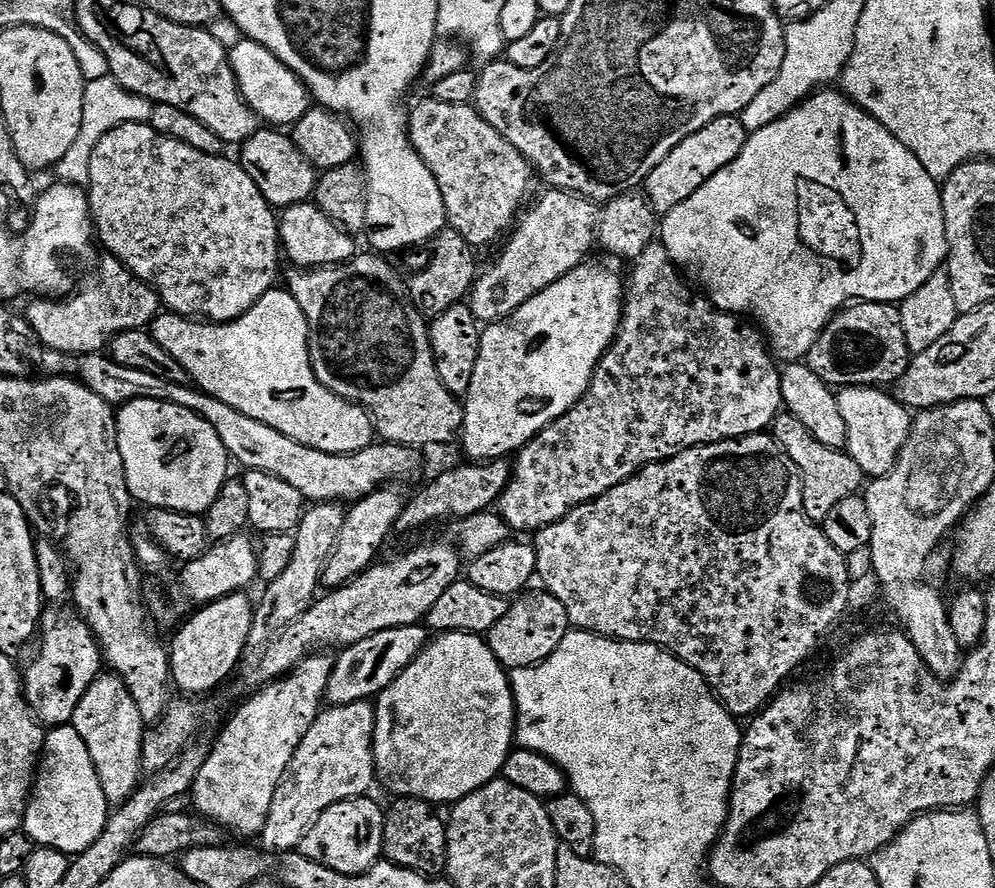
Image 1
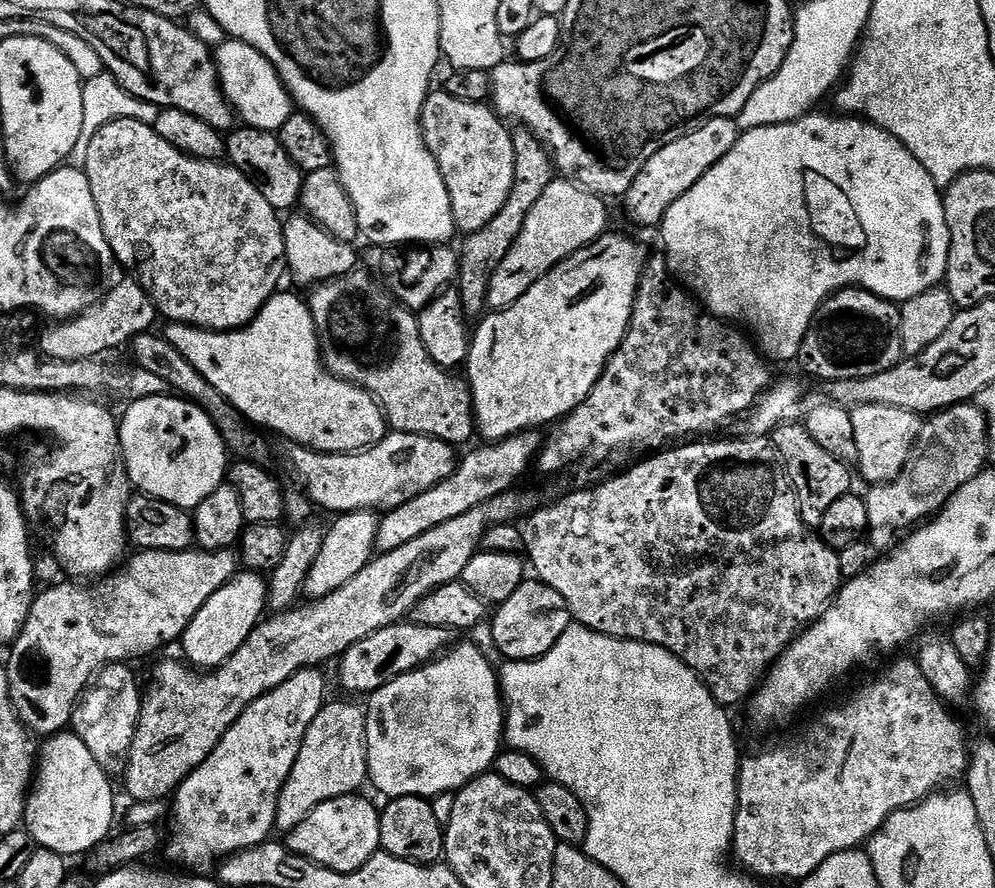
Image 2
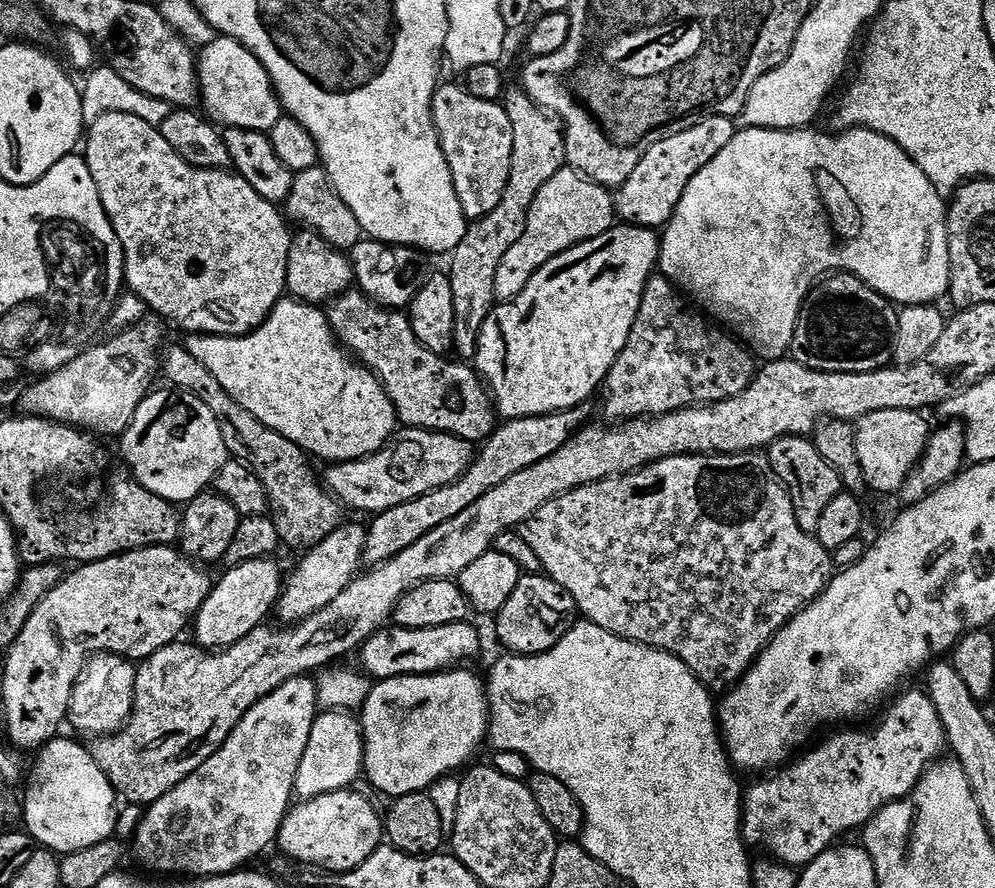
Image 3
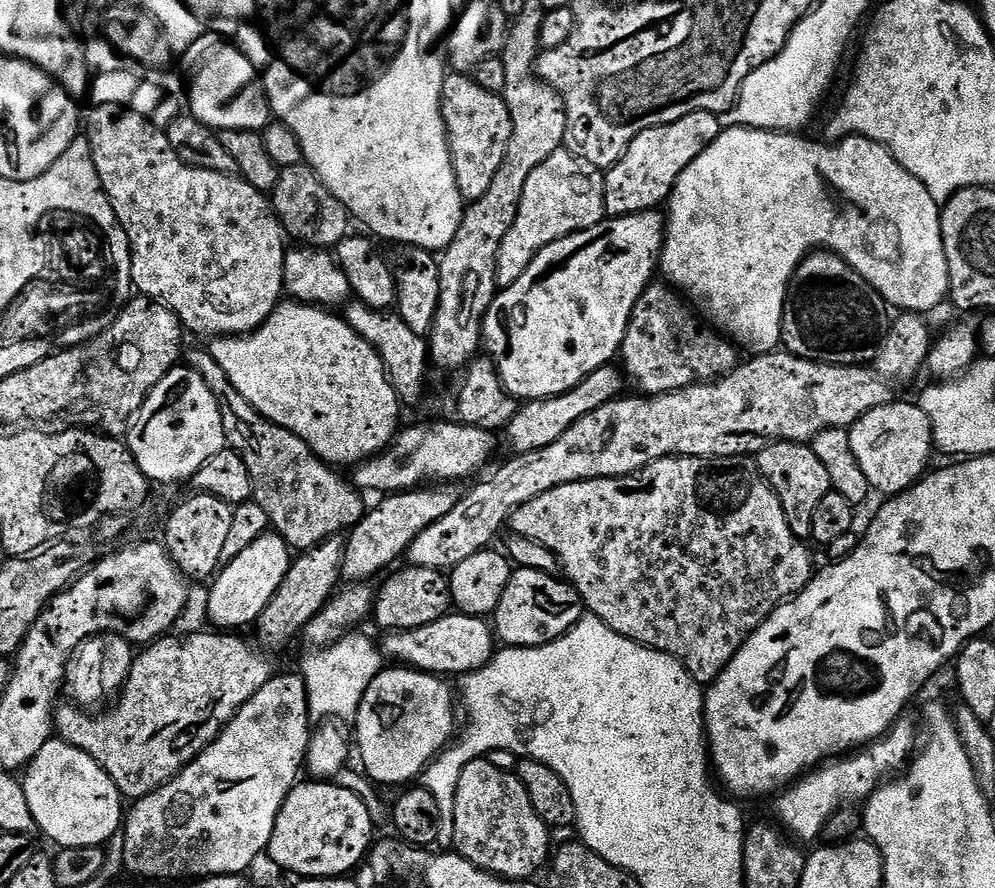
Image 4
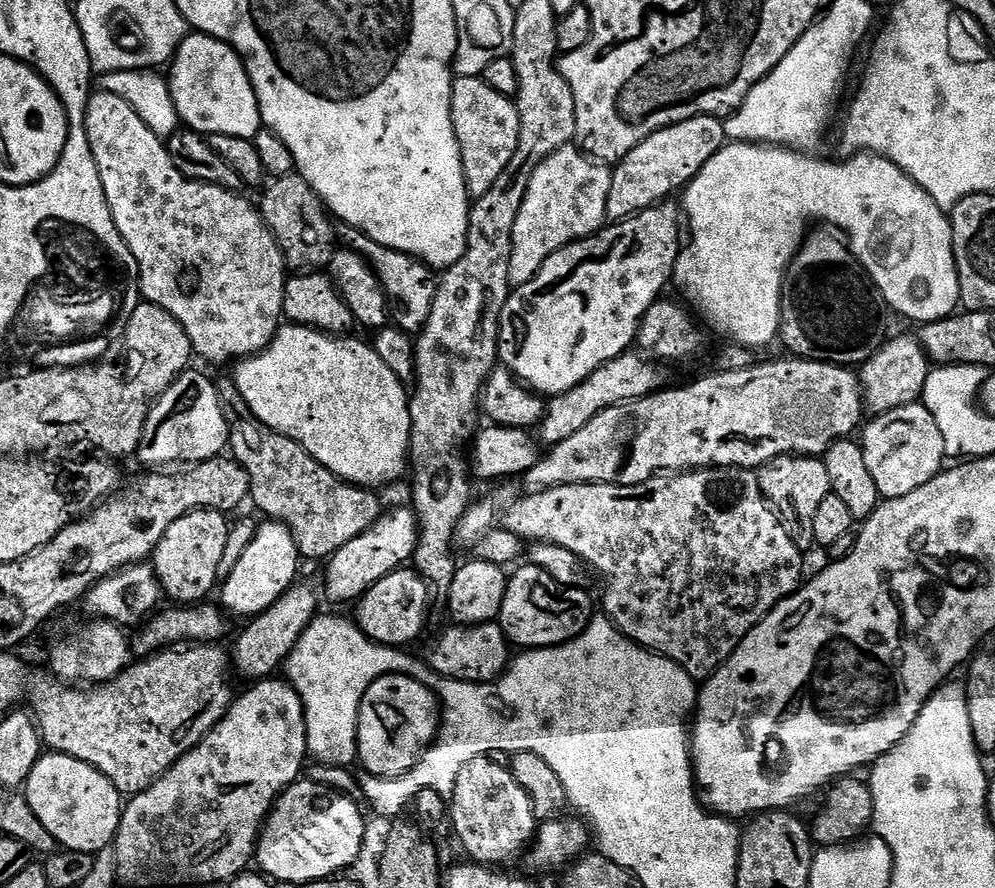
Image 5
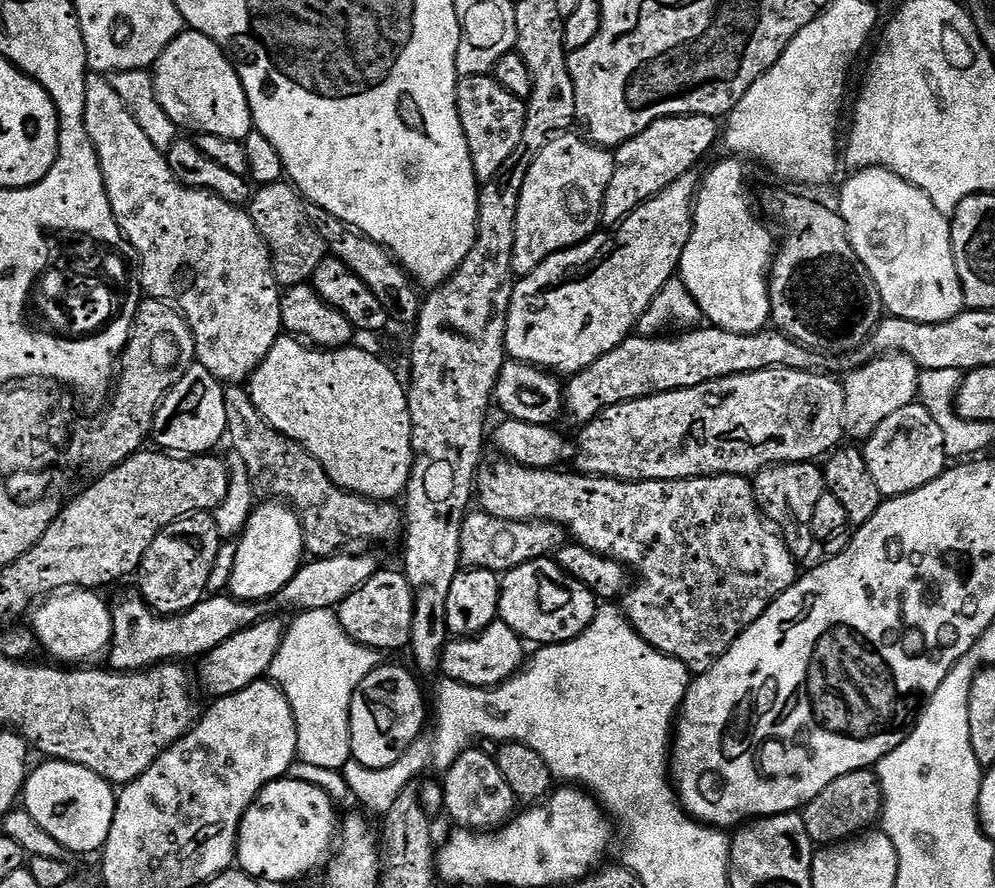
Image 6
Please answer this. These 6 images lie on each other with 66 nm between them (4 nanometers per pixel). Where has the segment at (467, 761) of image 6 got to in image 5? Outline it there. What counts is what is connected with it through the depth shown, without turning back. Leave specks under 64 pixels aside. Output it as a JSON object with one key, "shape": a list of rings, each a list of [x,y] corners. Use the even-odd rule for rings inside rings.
{"shape":[[[488,756],[474,758],[458,770],[458,780],[450,797],[450,828],[456,831],[469,861],[481,866],[512,864],[529,851],[536,835],[538,821],[532,800],[518,786],[511,771],[495,765]]]}

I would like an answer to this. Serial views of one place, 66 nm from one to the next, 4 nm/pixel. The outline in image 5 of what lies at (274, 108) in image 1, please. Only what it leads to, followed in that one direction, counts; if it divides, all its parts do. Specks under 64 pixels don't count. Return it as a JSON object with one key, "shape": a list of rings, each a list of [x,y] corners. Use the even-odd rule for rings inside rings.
{"shape":[[[193,31],[178,46],[176,57],[170,61],[171,68],[172,73],[166,76],[168,89],[181,121],[191,131],[208,136],[230,134],[255,141],[262,127],[258,98],[243,60],[231,46],[205,32]]]}

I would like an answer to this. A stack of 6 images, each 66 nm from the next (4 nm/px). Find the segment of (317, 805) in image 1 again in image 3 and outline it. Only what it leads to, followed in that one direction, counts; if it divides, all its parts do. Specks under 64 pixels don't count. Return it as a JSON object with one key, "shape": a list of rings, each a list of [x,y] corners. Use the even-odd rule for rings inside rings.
{"shape":[[[324,710],[319,713],[310,730],[310,742],[306,742],[306,754],[298,766],[298,778],[294,793],[297,801],[313,800],[322,794],[351,789],[364,771],[364,730],[348,710]]]}

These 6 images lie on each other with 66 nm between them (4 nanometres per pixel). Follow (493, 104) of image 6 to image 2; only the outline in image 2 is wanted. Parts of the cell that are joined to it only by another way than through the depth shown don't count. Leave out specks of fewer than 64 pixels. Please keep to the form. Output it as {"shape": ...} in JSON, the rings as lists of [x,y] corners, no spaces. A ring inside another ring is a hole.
{"shape":[[[447,90],[429,91],[426,102],[422,106],[422,134],[430,154],[438,162],[442,170],[442,178],[446,182],[446,190],[450,194],[450,202],[454,210],[454,222],[461,233],[471,234],[482,230],[494,218],[502,206],[506,206],[506,198],[510,198],[510,190],[516,181],[516,162],[514,158],[514,142],[512,132],[505,121],[496,115],[496,109],[487,103],[462,102],[462,98],[454,98]]]}

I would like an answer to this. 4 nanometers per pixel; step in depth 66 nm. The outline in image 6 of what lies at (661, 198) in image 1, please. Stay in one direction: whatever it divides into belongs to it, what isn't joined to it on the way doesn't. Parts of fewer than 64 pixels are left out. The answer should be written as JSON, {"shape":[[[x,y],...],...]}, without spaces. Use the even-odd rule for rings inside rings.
{"shape":[[[667,116],[615,149],[614,178],[610,178],[610,186],[606,186],[601,225],[619,224],[638,206],[666,190],[670,182],[693,171],[697,167],[695,164],[715,146],[716,140],[718,144],[716,124],[717,121],[711,116]]]}

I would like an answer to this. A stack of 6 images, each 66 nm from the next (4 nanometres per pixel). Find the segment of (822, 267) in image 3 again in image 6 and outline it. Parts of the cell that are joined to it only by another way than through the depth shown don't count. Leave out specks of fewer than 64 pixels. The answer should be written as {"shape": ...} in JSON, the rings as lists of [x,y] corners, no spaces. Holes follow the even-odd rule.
{"shape":[[[728,158],[716,164],[708,173],[703,173],[692,209],[692,233],[686,250],[682,250],[678,279],[700,307],[701,317],[711,327],[730,330],[734,334],[754,334],[765,331],[772,319],[768,274],[772,267],[777,241],[772,241],[772,232],[752,213],[752,196],[748,193],[748,176],[739,159]],[[862,168],[853,171],[849,176],[852,177],[845,182],[844,189],[840,192],[840,204],[838,203],[838,211],[840,217],[846,222],[848,237],[854,246],[854,250],[858,254],[858,258],[866,266],[866,270],[870,274],[870,278],[874,278],[874,282],[878,286],[880,297],[882,298],[885,309],[887,309],[891,315],[902,318],[903,320],[913,320],[914,322],[922,322],[923,324],[946,322],[950,318],[954,318],[958,315],[959,312],[965,311],[962,282],[958,278],[958,266],[954,262],[954,250],[952,249],[952,226],[949,217],[938,214],[938,210],[934,206],[934,202],[930,202],[930,198],[922,190],[918,190],[918,186],[914,186],[910,182],[906,182],[902,178],[898,178],[898,174],[894,174],[889,170],[889,168]]]}

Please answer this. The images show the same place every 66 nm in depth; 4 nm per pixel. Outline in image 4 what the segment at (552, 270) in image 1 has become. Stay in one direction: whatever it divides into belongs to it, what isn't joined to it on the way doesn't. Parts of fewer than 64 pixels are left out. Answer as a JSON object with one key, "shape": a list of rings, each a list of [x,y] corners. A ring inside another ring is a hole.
{"shape":[[[571,159],[565,164],[546,164],[536,173],[526,195],[521,199],[514,231],[505,240],[496,267],[496,283],[501,289],[518,283],[523,278],[524,271],[531,266],[532,259],[543,248],[548,248],[575,232],[588,232],[591,228],[601,227],[599,224],[606,217],[605,173],[589,170],[579,159]]]}

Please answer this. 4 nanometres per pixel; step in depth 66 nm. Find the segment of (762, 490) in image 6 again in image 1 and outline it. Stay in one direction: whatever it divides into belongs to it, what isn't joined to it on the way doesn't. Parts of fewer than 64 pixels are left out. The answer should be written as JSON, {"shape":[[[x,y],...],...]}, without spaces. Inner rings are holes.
{"shape":[[[787,414],[777,415],[770,435],[794,462],[794,466],[798,466],[802,482],[802,506],[809,520],[822,522],[837,502],[842,502],[842,498],[857,495],[865,487],[866,477],[858,462],[854,462],[854,458],[850,458],[847,451],[822,446],[822,442],[818,442],[818,438],[814,438],[814,434],[810,434],[810,430],[806,430],[806,426],[798,422],[798,418]]]}

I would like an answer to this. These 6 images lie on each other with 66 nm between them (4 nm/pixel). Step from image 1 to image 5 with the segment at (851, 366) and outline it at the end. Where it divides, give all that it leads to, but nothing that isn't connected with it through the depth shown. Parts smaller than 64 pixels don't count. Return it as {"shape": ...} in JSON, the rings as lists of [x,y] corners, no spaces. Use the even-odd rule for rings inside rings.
{"shape":[[[831,231],[814,232],[800,245],[784,275],[779,339],[796,358],[862,366],[889,339],[890,309],[847,243]]]}

